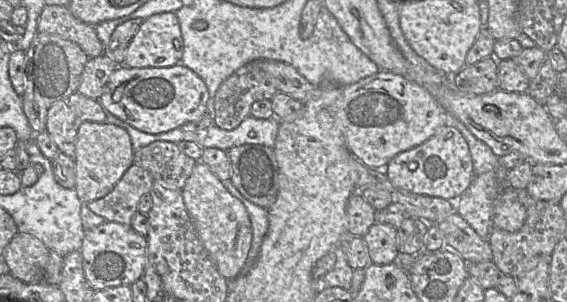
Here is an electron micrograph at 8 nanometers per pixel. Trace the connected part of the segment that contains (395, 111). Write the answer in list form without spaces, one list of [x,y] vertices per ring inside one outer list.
[[[383,70],[342,87],[342,94],[337,99],[337,117],[347,148],[355,158],[373,169],[385,169],[397,154],[424,143],[446,125],[446,115],[445,109],[425,88]]]

